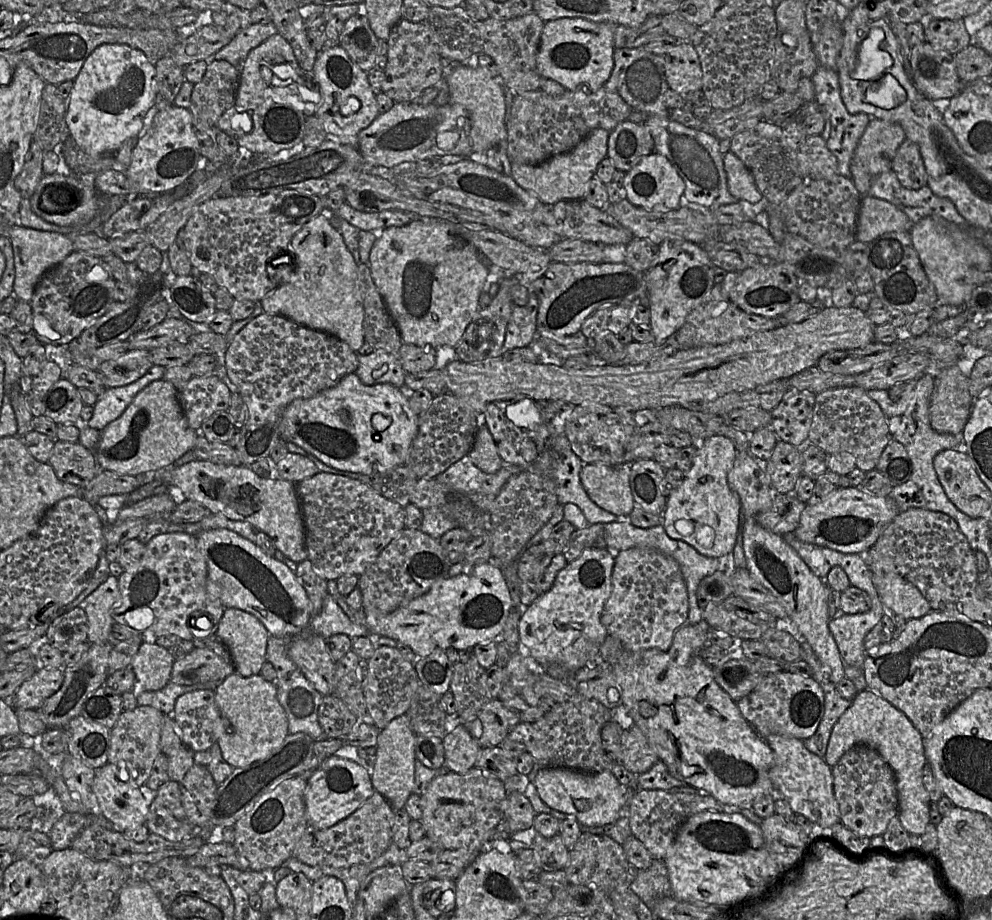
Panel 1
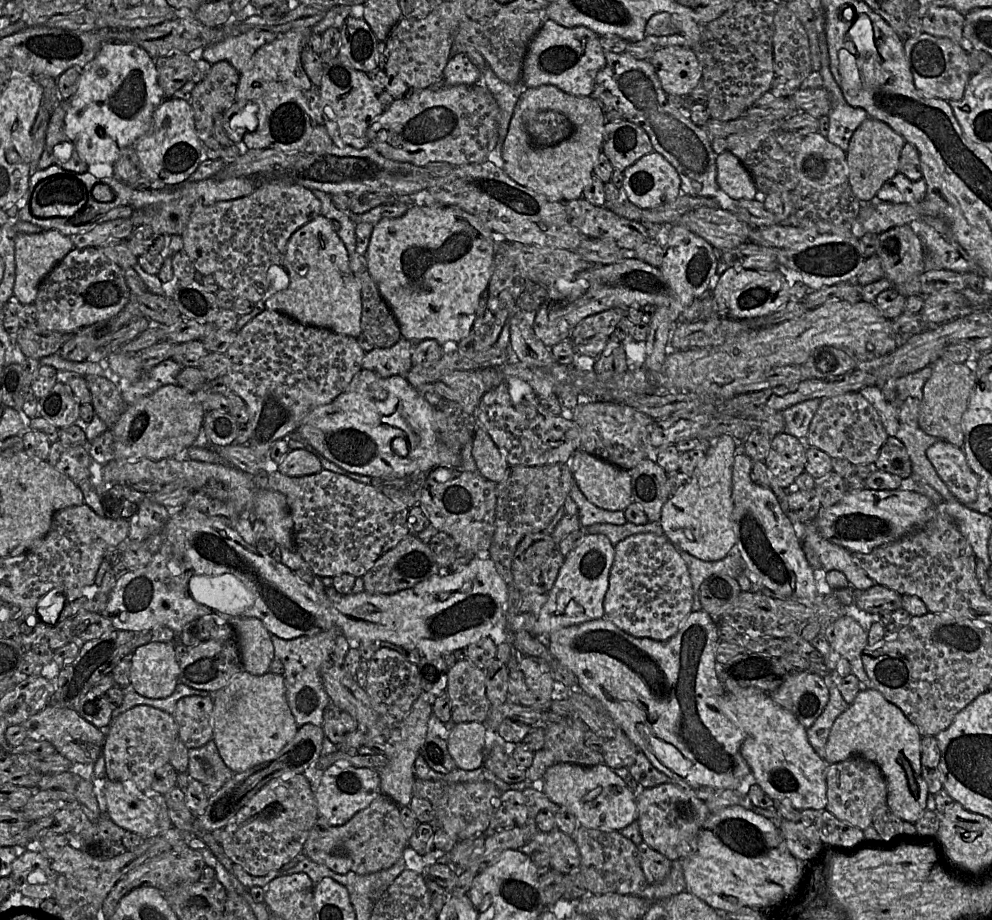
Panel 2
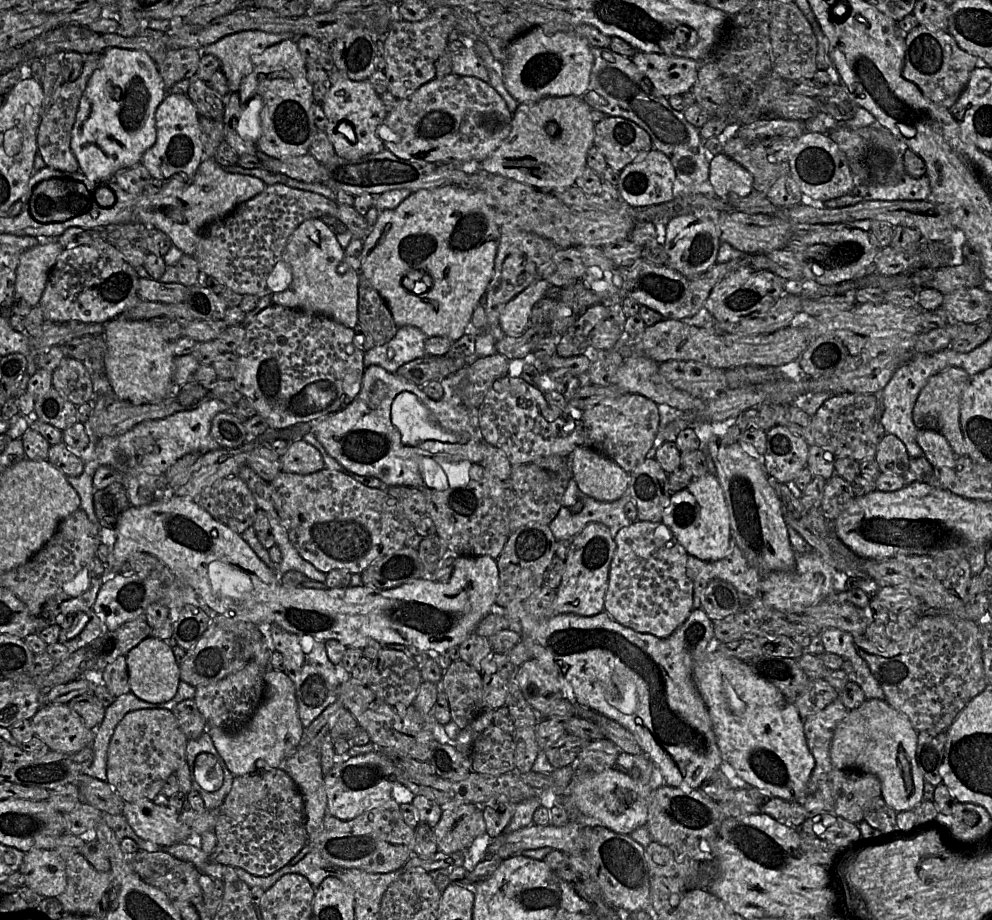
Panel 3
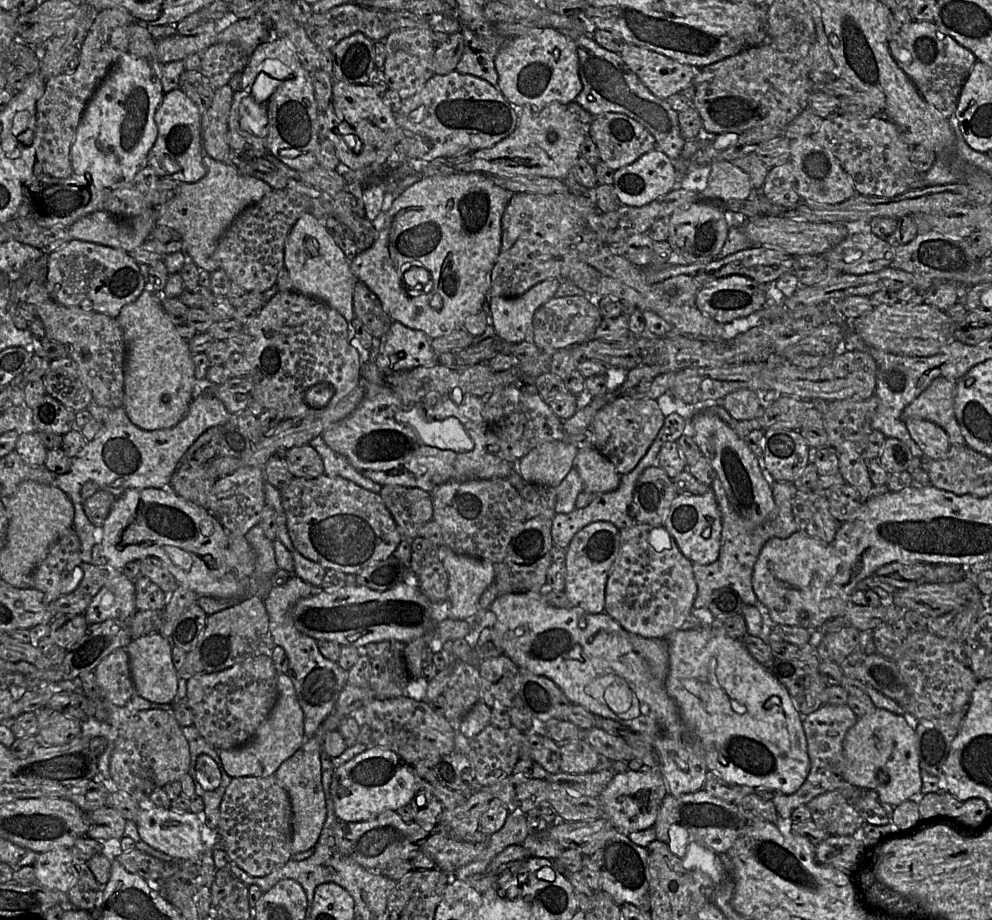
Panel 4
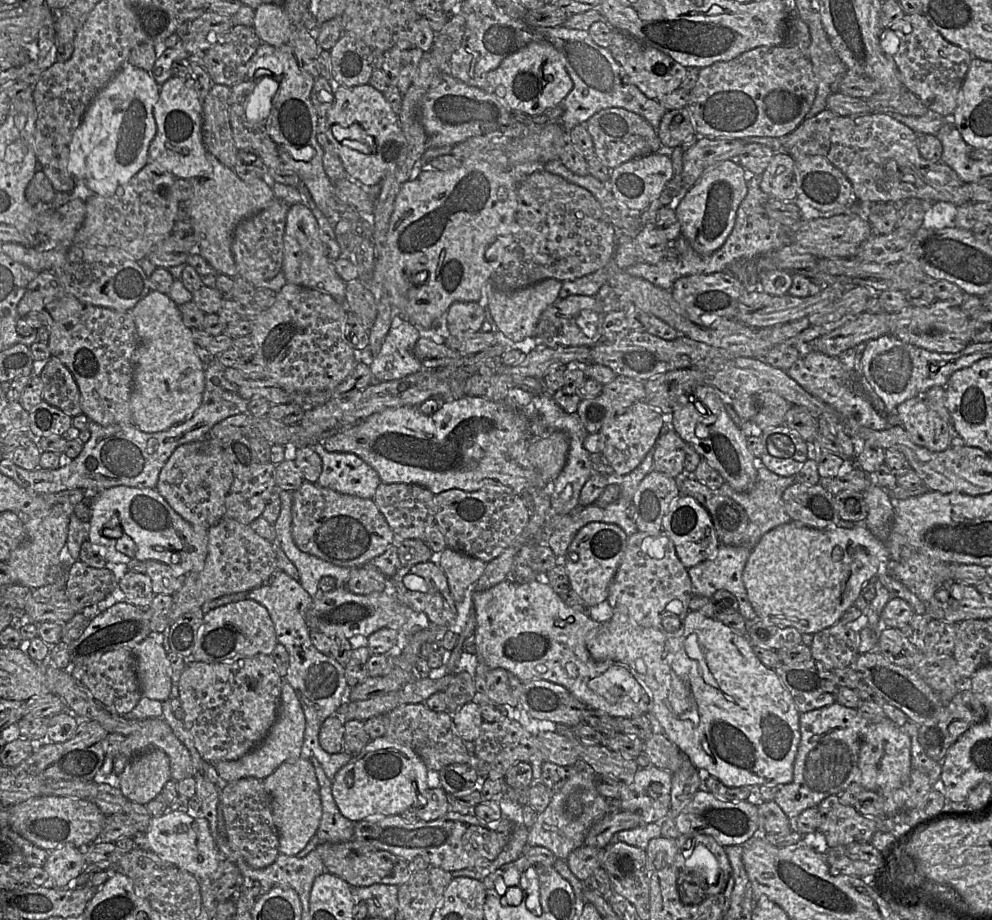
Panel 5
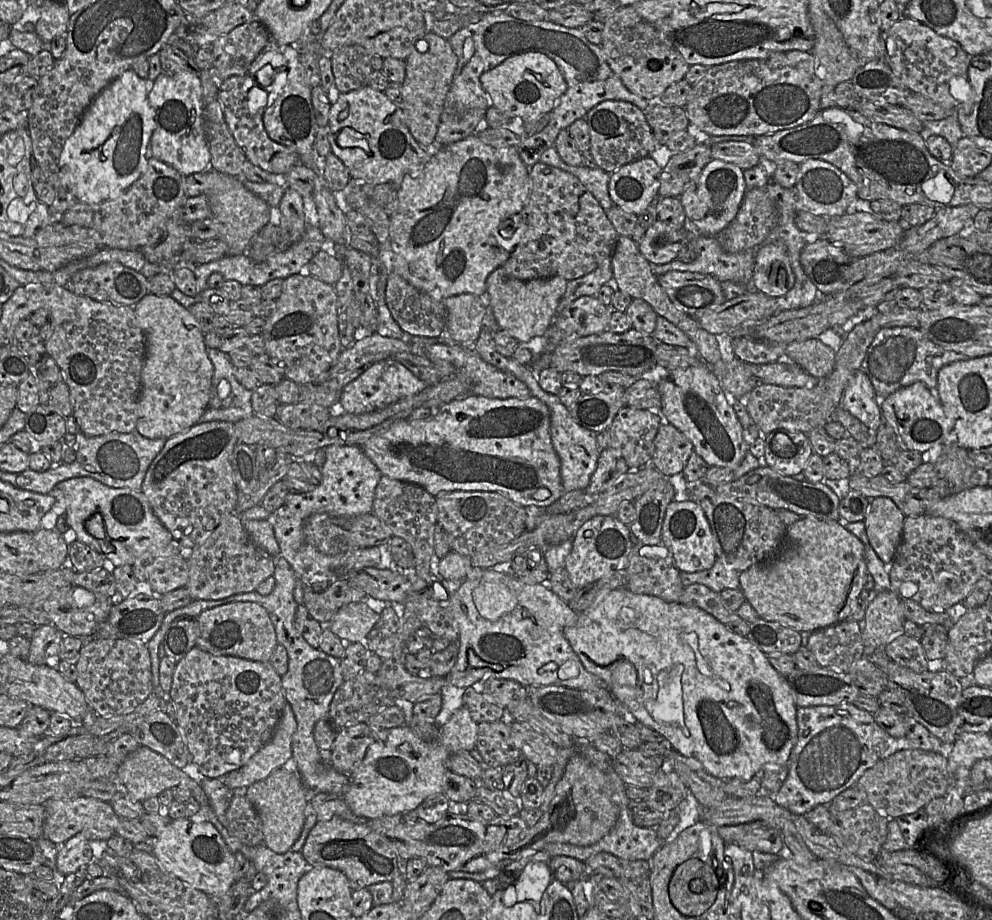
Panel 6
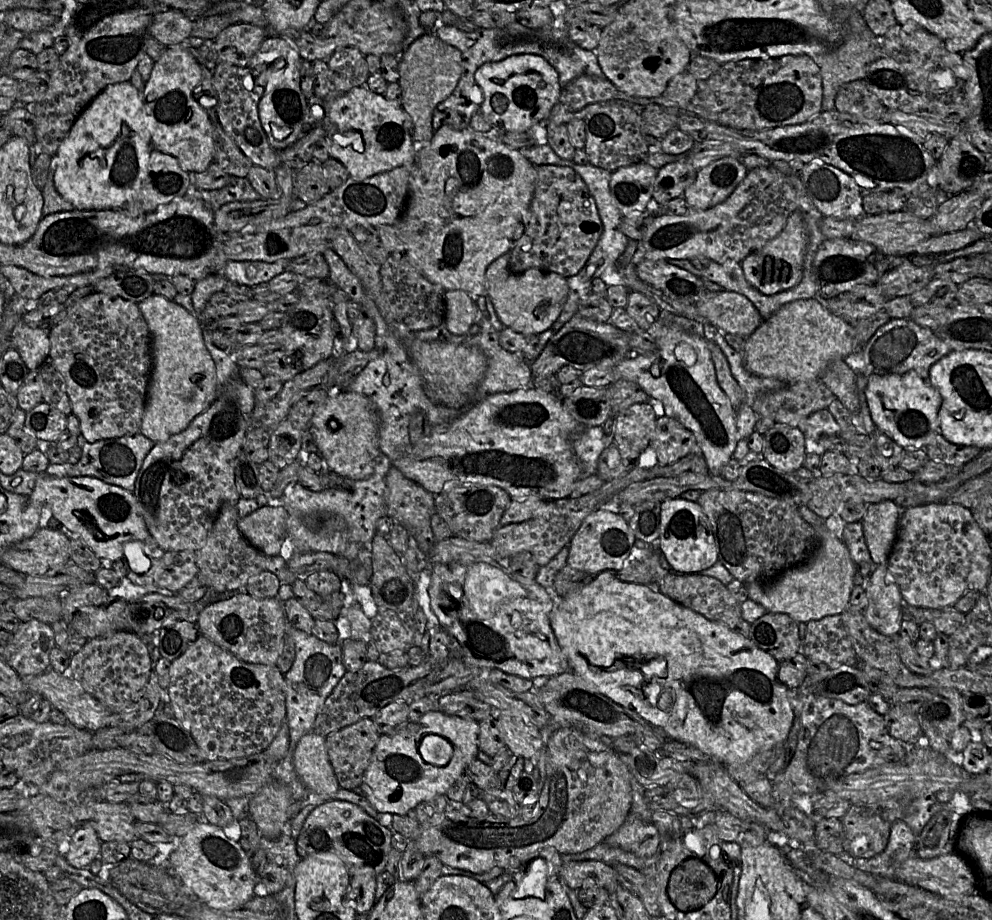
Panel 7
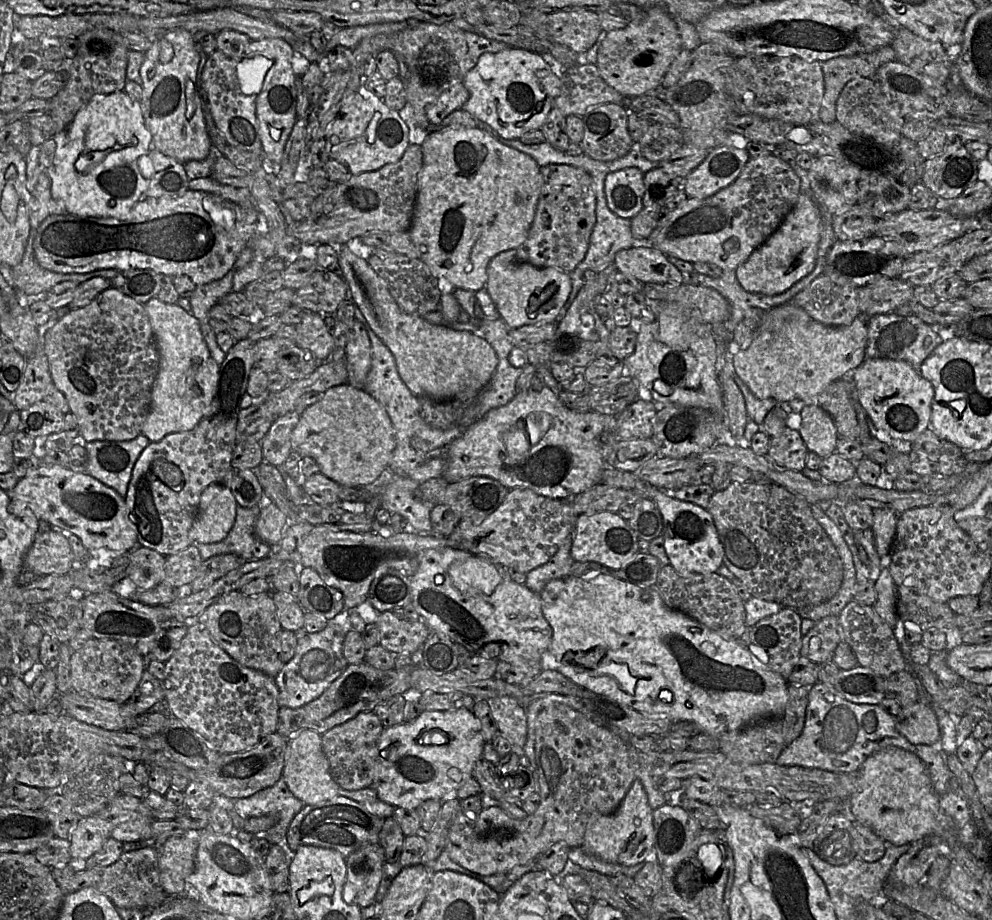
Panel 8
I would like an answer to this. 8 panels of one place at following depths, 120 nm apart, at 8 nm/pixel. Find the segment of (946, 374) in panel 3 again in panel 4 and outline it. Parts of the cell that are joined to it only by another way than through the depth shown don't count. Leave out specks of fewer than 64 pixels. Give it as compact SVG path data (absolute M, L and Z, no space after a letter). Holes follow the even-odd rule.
M938 377L903 410L901 420L919 418L933 422L947 433L950 445L966 445L955 417L955 395L956 382Z

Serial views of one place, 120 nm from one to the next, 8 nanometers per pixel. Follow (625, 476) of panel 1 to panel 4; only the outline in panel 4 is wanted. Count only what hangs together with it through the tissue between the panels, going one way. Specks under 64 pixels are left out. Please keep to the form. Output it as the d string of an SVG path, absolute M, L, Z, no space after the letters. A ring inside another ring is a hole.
M595 447L579 449L574 467L584 487L594 494L614 491L620 484L621 475Z

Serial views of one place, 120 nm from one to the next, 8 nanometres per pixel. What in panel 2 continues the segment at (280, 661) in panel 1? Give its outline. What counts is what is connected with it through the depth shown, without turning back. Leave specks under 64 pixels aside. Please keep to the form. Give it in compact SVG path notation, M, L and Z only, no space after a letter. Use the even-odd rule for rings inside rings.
M271 634L275 658L284 666L286 699L296 724L323 725L323 714L326 706L331 703L321 678L321 668L331 659L335 639L319 639L319 637L300 636L294 639L282 639Z

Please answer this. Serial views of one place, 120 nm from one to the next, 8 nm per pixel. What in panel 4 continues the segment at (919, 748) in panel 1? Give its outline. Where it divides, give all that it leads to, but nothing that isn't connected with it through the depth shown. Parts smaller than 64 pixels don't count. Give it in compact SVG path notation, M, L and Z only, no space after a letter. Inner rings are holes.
M875 708L871 713L858 718L843 739L843 756L843 780L857 788L875 791L893 807L922 795L915 728L909 725L904 716ZM878 772L887 775L886 784L879 783Z

